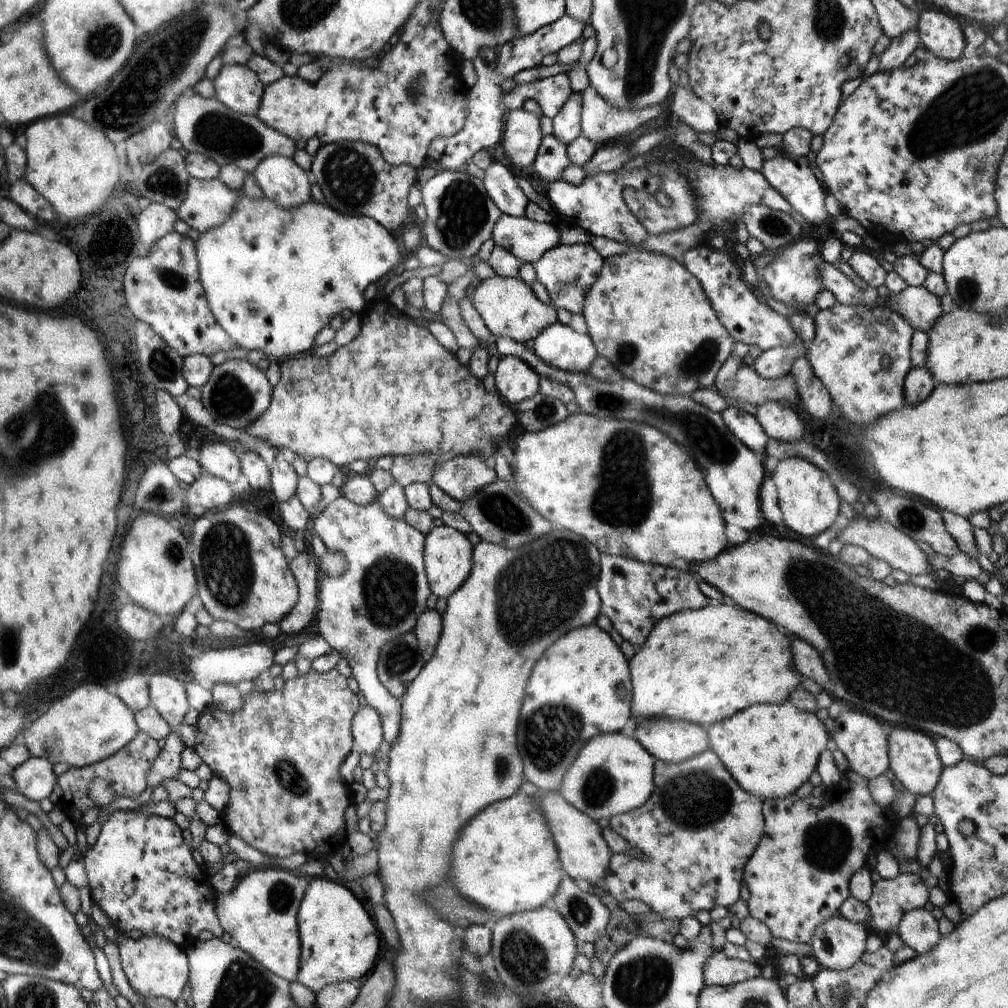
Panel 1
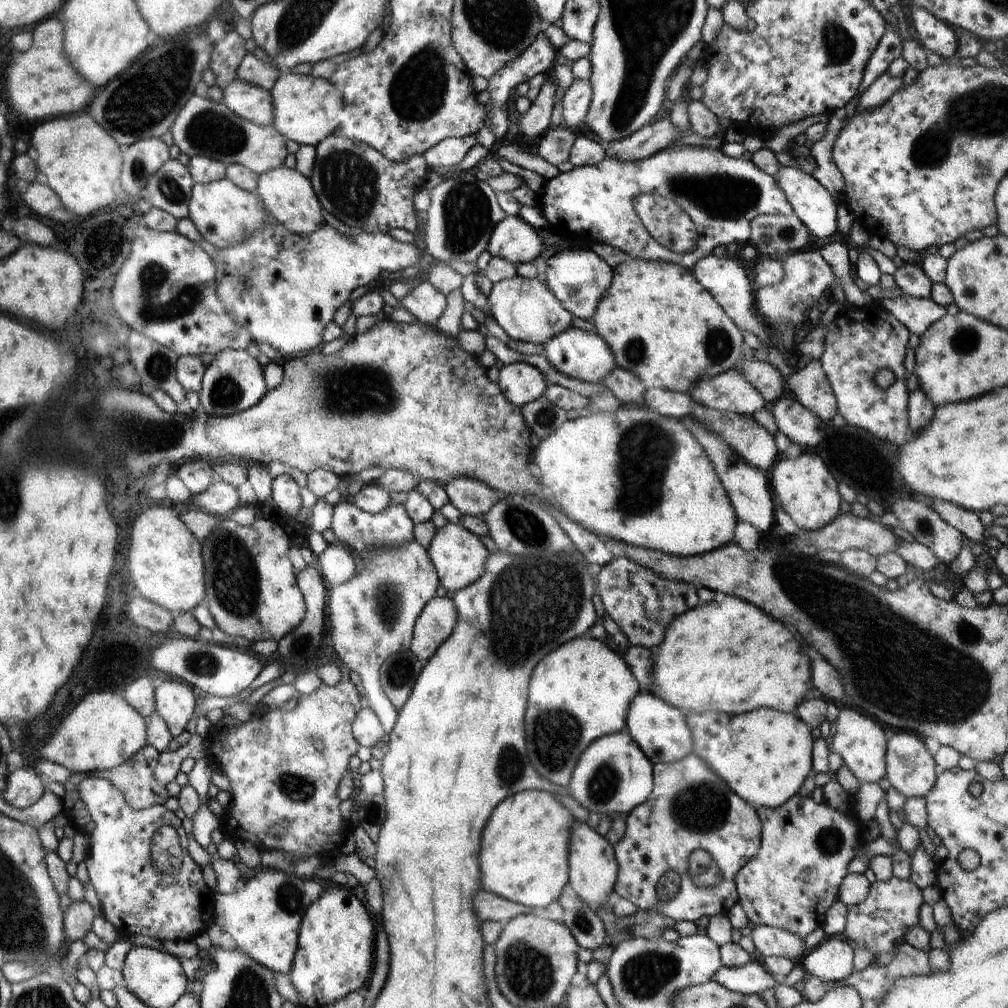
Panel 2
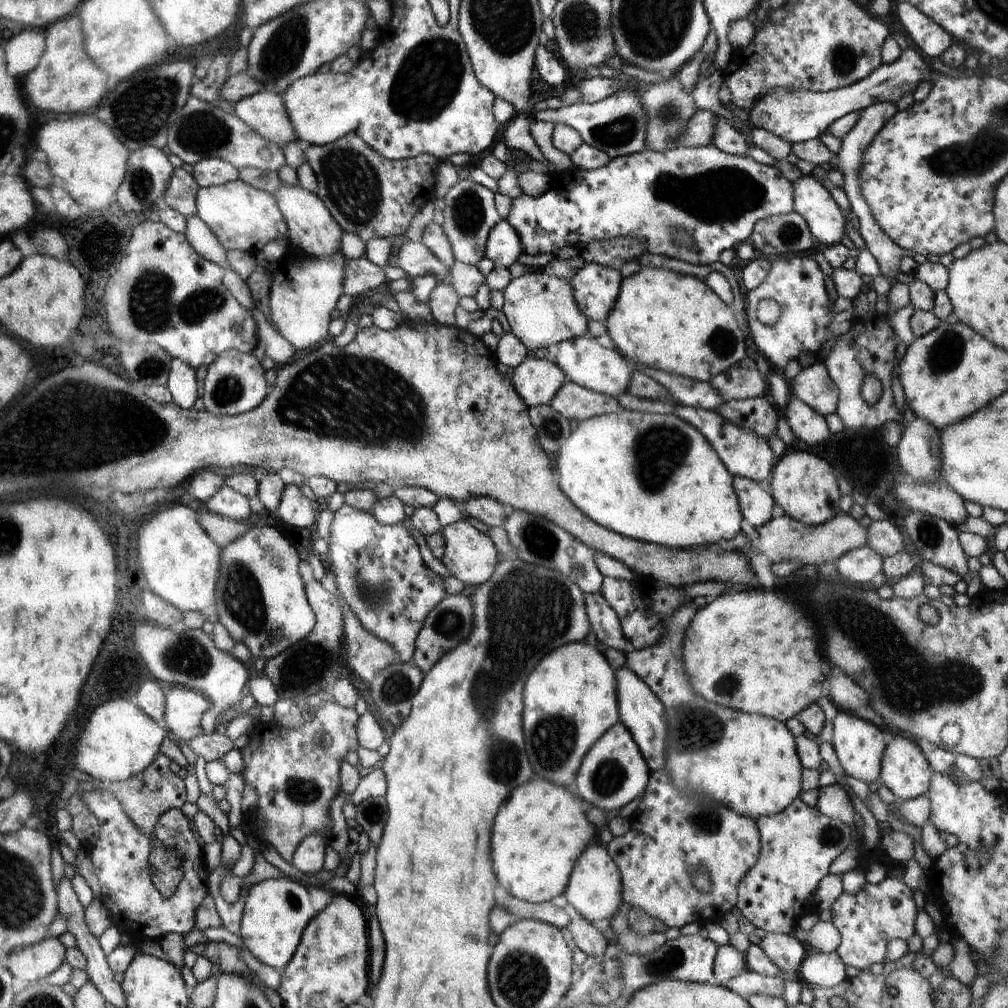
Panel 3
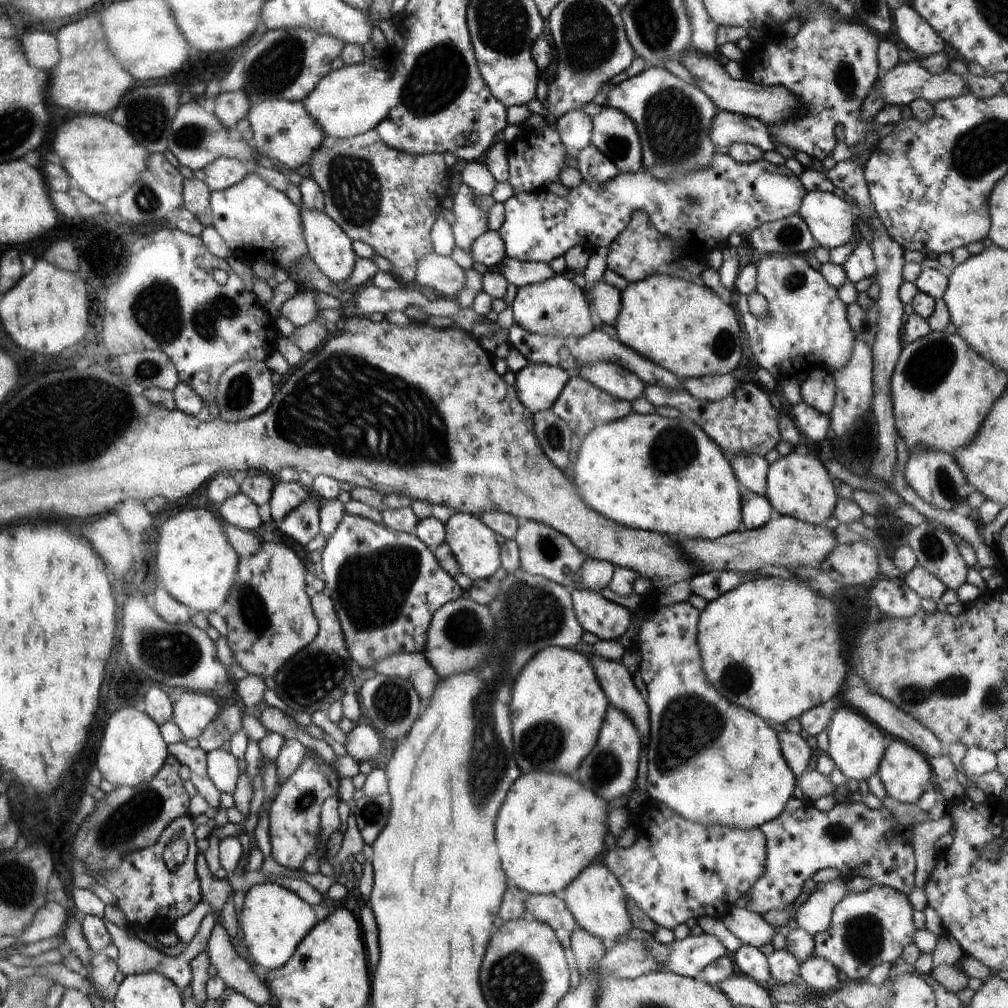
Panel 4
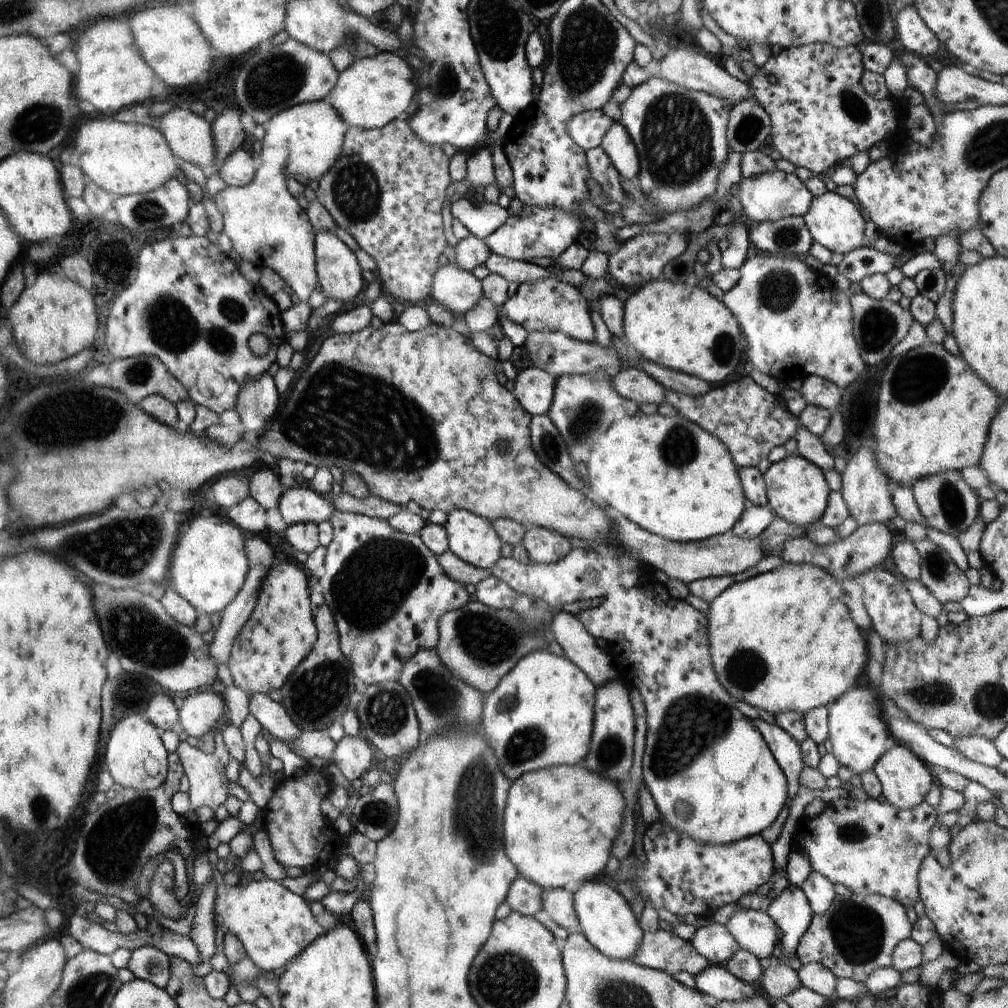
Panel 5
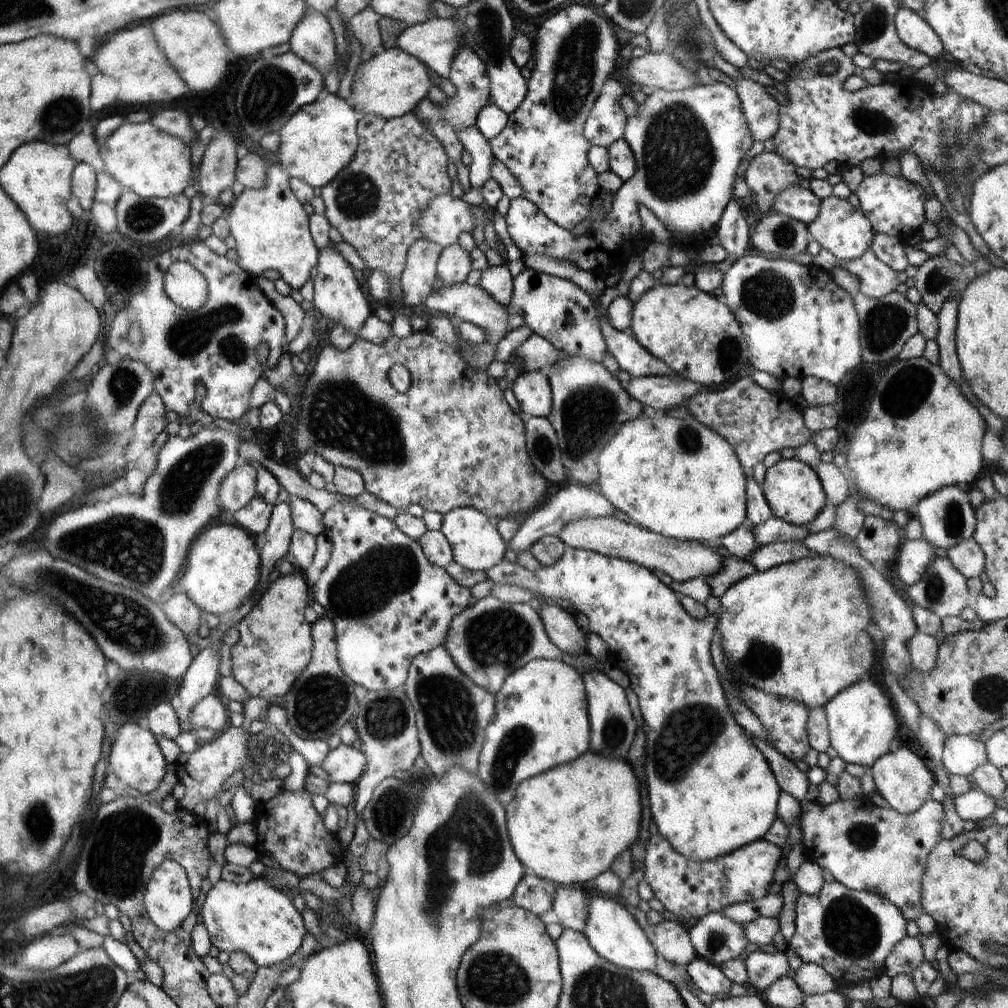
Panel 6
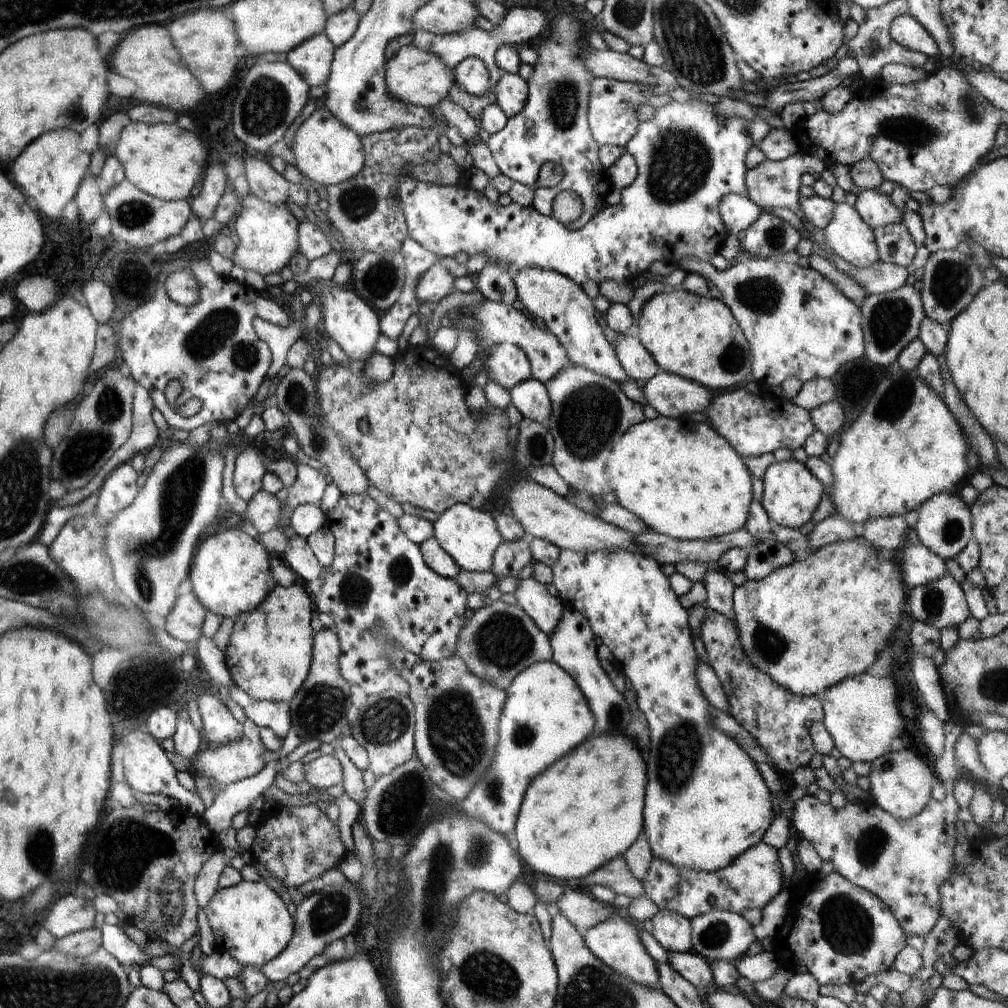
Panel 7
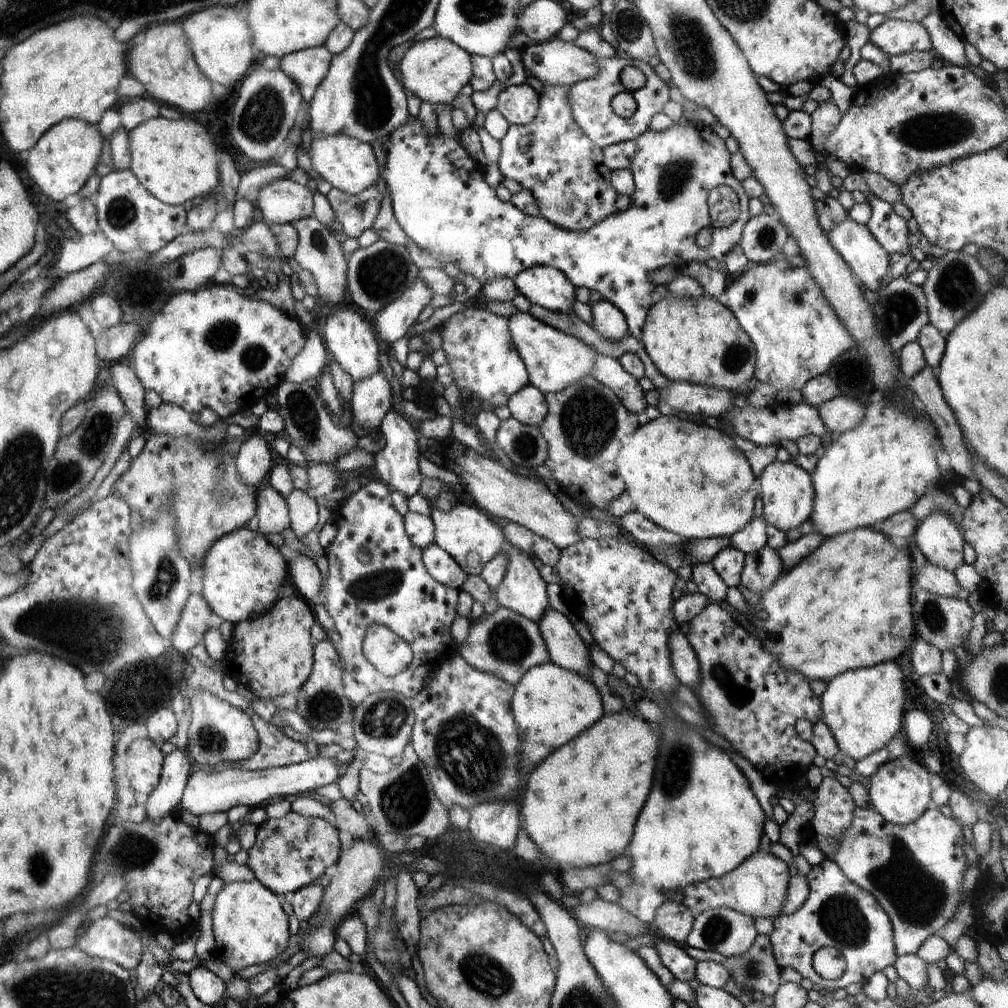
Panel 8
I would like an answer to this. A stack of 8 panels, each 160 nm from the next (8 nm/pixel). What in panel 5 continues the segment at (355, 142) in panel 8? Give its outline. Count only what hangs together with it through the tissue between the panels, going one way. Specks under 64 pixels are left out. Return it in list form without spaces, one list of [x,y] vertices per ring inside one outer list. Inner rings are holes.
[[[312,101],[297,104],[276,116],[273,116],[264,126],[266,134],[262,140],[262,150],[257,155],[258,171],[252,184],[245,187],[228,187],[220,191],[214,201],[223,216],[224,230],[233,244],[233,249],[242,260],[248,260],[258,268],[268,267],[275,270],[287,286],[300,298],[300,304],[292,305],[281,313],[281,324],[285,338],[293,332],[306,331],[312,308],[308,305],[308,298],[314,289],[318,289],[317,270],[315,269],[315,232],[306,211],[298,205],[286,188],[285,179],[290,177],[300,178],[306,183],[319,181],[339,159],[343,150],[345,135],[349,126],[339,115],[339,112],[327,101]]]

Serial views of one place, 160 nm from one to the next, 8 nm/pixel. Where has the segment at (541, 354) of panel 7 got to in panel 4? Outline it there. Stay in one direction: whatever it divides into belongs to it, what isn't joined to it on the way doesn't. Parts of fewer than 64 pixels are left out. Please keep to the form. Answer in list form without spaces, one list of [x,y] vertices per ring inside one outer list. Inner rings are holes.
[[[435,251],[424,255],[419,260],[419,263],[416,265],[415,280],[417,285],[424,285],[436,291],[440,297],[452,300],[456,300],[466,286],[465,270],[452,257],[439,255]]]

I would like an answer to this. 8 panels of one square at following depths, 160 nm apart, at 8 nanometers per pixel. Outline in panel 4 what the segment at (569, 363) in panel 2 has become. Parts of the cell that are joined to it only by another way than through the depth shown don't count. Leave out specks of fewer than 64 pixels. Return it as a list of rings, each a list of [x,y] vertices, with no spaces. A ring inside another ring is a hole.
[[[595,362],[581,367],[576,374],[617,399],[632,402],[644,397],[646,383],[618,363]]]

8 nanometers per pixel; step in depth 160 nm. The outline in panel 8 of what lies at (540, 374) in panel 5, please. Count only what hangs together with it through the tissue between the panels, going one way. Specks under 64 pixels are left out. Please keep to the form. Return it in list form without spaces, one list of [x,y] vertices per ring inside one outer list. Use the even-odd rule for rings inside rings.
[[[532,385],[514,393],[507,405],[512,417],[533,427],[539,427],[548,412],[545,394]]]

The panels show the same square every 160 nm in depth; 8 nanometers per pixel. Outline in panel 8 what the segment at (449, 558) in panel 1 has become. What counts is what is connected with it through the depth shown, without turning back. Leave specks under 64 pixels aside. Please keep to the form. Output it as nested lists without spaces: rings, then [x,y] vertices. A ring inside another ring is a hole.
[[[458,503],[447,513],[432,508],[429,516],[435,526],[435,543],[468,575],[479,575],[484,565],[500,553],[504,546],[505,536],[502,529],[476,506]]]

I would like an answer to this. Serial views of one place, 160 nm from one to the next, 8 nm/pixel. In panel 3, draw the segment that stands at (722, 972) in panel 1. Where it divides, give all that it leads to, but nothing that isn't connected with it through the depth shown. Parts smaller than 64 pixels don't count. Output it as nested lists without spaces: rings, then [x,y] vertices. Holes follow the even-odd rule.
[[[747,968],[740,976],[722,983],[722,986],[734,991],[742,998],[753,994],[775,997],[782,997],[784,994],[784,978],[762,976]]]

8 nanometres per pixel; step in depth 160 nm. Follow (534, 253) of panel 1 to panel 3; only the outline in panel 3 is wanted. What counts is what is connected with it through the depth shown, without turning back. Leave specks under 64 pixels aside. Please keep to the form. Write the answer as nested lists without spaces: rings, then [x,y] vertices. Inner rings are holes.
[[[506,219],[498,221],[490,230],[484,256],[489,258],[496,268],[509,268],[522,254],[520,239]]]

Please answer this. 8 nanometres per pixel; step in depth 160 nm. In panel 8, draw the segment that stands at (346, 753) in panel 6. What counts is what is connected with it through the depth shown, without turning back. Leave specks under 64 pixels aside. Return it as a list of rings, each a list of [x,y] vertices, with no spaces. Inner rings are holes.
[[[317,756],[309,761],[296,763],[287,767],[270,767],[264,770],[251,771],[238,766],[228,766],[208,773],[198,771],[190,775],[183,795],[181,796],[181,812],[186,819],[194,821],[202,814],[227,813],[230,808],[245,804],[250,808],[265,805],[275,799],[287,798],[289,794],[310,792],[332,782],[341,782],[343,769],[332,760]]]

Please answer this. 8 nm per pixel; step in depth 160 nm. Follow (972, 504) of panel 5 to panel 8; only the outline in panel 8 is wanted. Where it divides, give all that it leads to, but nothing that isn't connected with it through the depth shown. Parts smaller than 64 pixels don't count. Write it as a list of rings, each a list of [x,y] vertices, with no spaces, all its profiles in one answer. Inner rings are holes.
[[[933,512],[919,523],[914,542],[927,562],[937,567],[953,572],[963,563],[965,538],[946,513]]]

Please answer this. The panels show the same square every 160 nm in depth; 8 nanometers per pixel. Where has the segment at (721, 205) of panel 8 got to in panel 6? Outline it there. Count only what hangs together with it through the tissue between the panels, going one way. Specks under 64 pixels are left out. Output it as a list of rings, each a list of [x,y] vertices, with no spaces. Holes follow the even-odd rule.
[[[734,197],[728,201],[722,218],[714,230],[720,245],[726,249],[726,252],[736,254],[739,258],[744,256],[744,251],[751,239],[746,208],[740,200]]]

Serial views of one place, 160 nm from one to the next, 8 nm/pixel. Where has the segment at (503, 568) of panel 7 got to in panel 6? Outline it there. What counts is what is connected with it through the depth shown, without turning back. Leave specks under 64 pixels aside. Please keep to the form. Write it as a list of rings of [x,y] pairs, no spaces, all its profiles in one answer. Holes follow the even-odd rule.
[[[576,482],[558,490],[558,493],[550,496],[548,502],[541,507],[525,518],[519,531],[512,537],[512,540],[507,542],[507,548],[514,550],[517,554],[529,551],[535,542],[543,536],[556,534],[568,521],[577,518],[612,517],[615,510],[614,505],[604,495]]]

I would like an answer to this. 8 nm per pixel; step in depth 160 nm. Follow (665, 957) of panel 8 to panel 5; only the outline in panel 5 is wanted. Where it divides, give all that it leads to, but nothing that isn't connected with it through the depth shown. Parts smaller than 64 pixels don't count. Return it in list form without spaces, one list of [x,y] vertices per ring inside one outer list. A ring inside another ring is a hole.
[[[715,964],[697,972],[694,978],[695,989],[713,1002],[742,1000],[758,994],[749,983],[738,980],[726,968]]]

